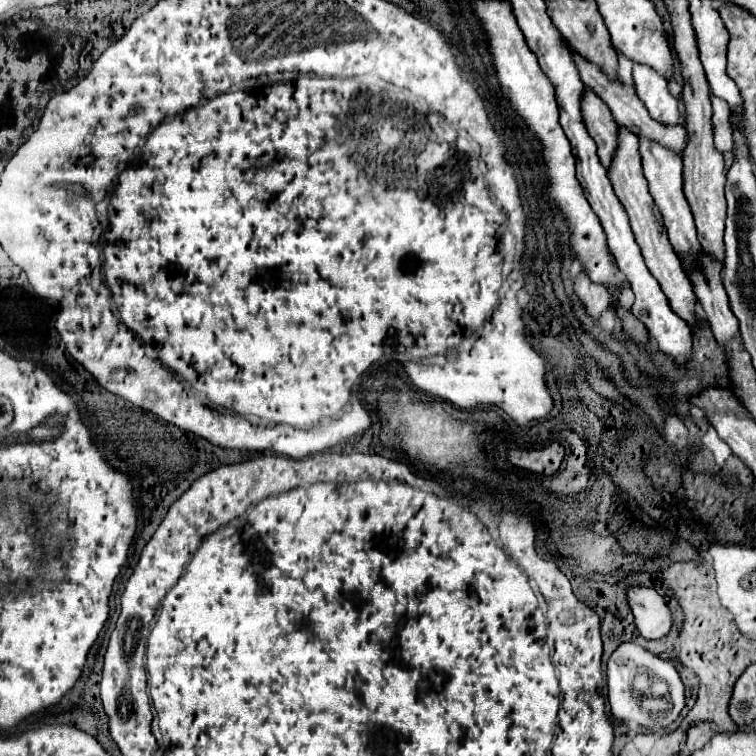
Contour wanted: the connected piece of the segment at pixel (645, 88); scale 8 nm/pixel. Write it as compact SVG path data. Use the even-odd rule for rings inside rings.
M635 63L633 81L651 119L665 125L679 123L679 101L665 87L665 77L661 73L653 71L653 67L645 67L643 63Z

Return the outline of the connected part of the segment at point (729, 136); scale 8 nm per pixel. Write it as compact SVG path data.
M711 95L713 103L713 131L715 131L715 147L721 153L733 151L733 125L729 123L729 107L725 107L723 99Z

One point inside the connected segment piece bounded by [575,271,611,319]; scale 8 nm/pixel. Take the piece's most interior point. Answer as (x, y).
(595, 299)

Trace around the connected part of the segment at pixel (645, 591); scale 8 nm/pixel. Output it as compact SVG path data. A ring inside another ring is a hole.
M629 585L625 589L627 605L635 617L635 625L645 639L661 639L671 629L671 613L663 597L647 585Z

